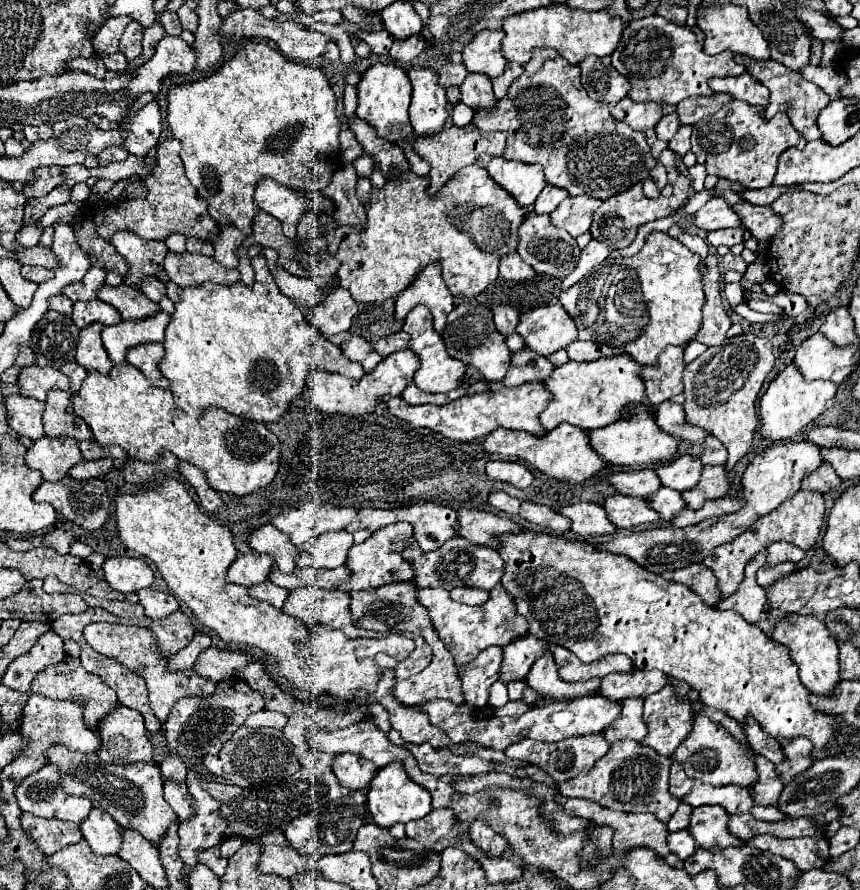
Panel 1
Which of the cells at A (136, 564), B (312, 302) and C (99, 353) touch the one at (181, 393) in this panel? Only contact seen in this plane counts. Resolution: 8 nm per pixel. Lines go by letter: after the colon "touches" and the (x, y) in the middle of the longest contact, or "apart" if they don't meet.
A: apart
B: touches (278, 285)
C: apart

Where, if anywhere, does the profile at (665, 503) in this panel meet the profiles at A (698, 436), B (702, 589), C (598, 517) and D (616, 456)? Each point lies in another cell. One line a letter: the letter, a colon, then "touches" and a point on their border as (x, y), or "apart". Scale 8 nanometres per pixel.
A: apart
B: apart
C: apart
D: apart

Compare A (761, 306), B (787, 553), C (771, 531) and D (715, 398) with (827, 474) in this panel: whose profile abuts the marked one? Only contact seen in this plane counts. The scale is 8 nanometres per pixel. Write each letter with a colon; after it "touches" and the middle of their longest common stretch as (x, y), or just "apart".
A: apart
B: apart
C: touches (812, 491)
D: apart

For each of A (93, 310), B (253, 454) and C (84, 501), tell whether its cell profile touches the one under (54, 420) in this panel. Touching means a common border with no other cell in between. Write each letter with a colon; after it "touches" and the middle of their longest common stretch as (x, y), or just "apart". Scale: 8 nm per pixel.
A: apart
B: touches (78, 416)
C: apart

